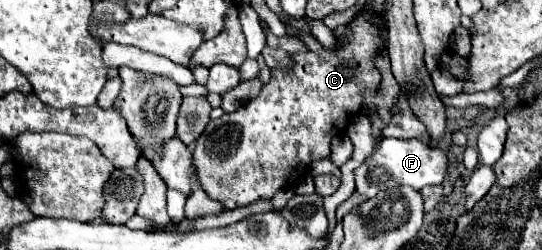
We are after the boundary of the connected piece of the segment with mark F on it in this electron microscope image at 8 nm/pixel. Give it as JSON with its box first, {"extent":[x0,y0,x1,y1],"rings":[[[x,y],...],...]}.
{"extent":[354,139,446,199],"rings":[[[382,139],[378,149],[354,171],[356,193],[364,199],[376,197],[376,193],[394,189],[398,185],[410,185],[416,191],[428,185],[440,185],[446,173],[446,153],[440,147],[430,147],[426,143],[418,143],[418,139],[400,141],[400,139]]]}

